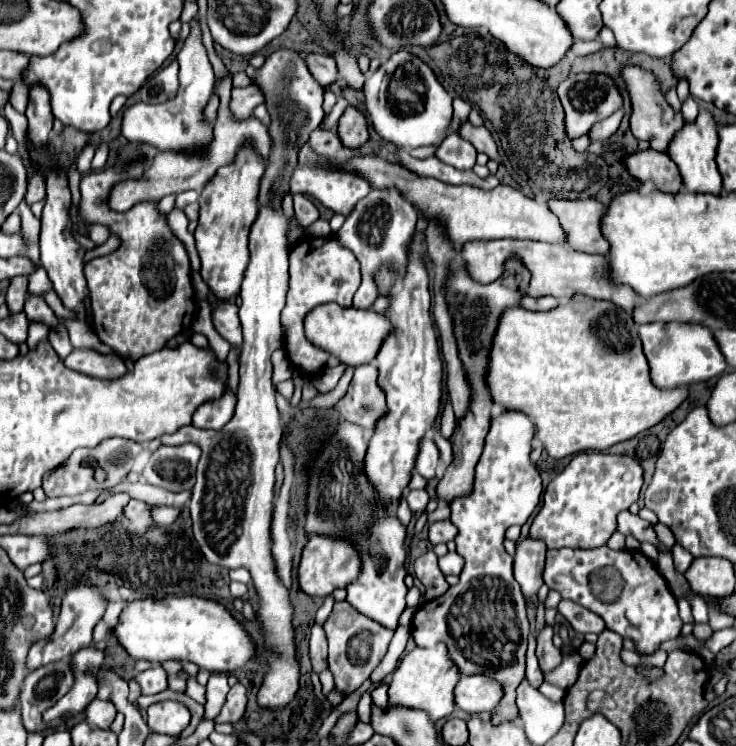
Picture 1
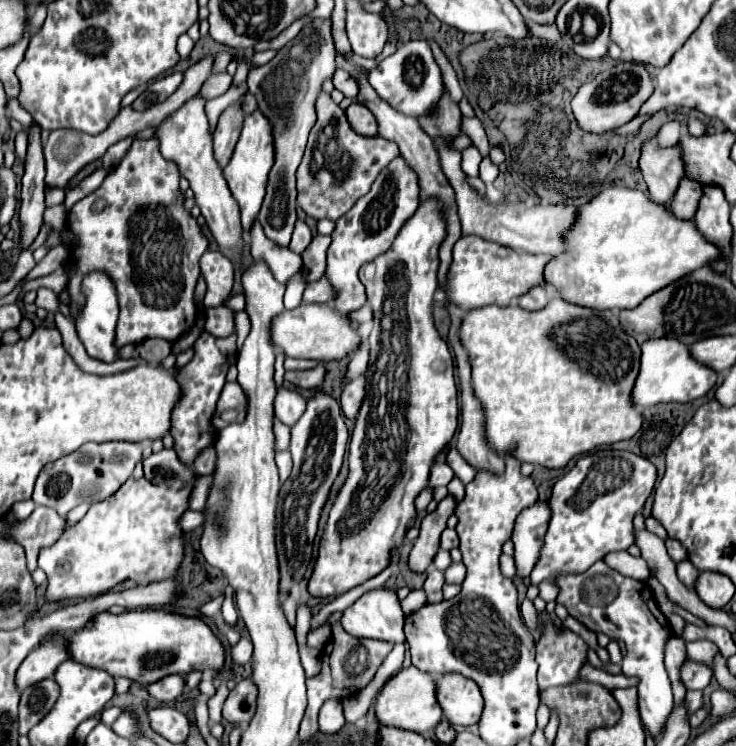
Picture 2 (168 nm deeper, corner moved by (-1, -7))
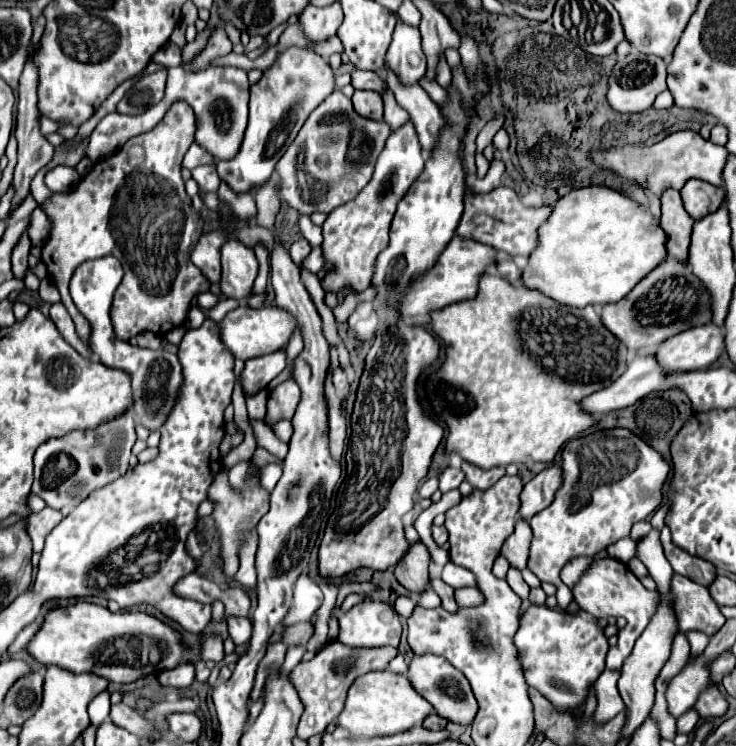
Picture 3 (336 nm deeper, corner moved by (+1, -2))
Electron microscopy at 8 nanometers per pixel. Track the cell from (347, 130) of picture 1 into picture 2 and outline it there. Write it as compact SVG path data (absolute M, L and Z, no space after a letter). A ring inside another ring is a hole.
M353 102L345 112L347 112L347 118L349 118L351 126L359 134L365 134L365 136L375 136L377 134L377 120L365 104Z

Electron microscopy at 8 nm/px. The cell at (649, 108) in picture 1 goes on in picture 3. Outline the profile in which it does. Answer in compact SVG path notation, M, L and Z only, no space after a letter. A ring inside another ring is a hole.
M665 189L661 193L661 227L669 235L667 249L669 249L671 257L687 259L687 249L689 249L689 237L691 237L693 223L695 221L683 209L679 191Z

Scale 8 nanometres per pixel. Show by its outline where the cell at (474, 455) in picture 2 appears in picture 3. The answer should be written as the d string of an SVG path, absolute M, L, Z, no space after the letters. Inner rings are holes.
M463 461L463 473L467 477L467 481L475 487L475 489L489 489L493 483L497 483L503 475L505 475L505 467L499 469L475 469L471 463Z

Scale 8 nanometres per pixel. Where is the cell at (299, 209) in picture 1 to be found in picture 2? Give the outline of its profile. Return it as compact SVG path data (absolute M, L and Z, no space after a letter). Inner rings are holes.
M297 220L297 226L295 226L295 232L293 232L293 238L291 238L291 244L289 244L289 250L295 252L295 254L301 254L311 242L311 230L305 222Z

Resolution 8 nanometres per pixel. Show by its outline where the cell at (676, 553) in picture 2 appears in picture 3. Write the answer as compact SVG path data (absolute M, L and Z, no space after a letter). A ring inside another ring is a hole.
M665 527L661 531L661 545L665 549L665 557L669 559L671 567L675 573L681 573L685 577L689 577L691 581L695 583L701 583L701 585L709 585L715 577L715 567L709 563L709 561L703 561L699 557L693 557L689 555L687 551L679 549L673 541L671 541L671 533L669 529Z

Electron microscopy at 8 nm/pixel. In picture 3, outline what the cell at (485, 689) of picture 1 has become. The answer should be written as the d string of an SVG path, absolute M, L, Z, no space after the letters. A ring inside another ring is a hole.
M415 655L409 665L409 679L411 679L413 687L433 705L437 715L441 715L453 723L459 723L459 725L469 725L475 719L477 701L469 687L469 681L449 661L443 661L443 657L437 657L437 655L417 657Z

